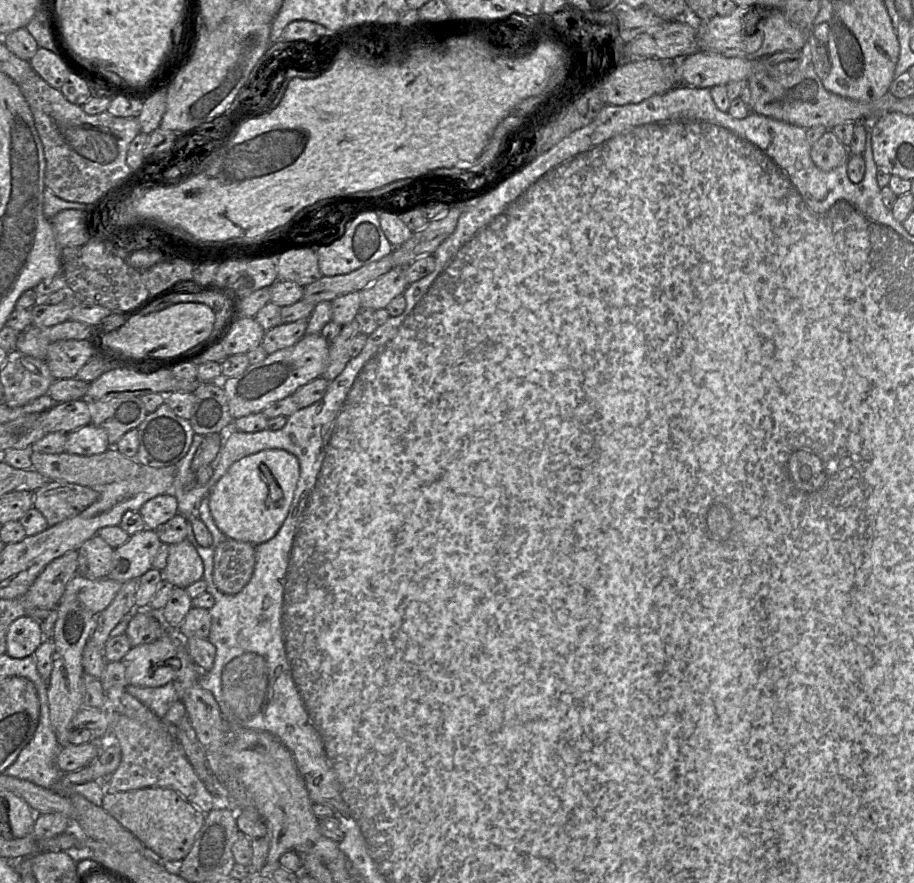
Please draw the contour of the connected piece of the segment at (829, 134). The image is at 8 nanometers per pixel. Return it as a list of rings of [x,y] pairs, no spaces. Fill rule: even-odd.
[[[827,130],[814,145],[811,145],[810,155],[814,164],[824,172],[847,163],[851,156],[848,148],[831,130]]]

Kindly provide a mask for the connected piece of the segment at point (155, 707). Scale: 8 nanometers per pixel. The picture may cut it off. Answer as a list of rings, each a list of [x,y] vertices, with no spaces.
[[[172,682],[160,687],[127,685],[125,690],[142,704],[146,704],[159,719],[165,716],[174,702],[180,700]]]

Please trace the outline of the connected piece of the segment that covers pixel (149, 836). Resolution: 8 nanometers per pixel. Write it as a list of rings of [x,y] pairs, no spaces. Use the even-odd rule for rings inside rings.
[[[149,787],[126,792],[105,792],[101,807],[129,830],[164,863],[178,864],[190,851],[205,814],[169,788]]]

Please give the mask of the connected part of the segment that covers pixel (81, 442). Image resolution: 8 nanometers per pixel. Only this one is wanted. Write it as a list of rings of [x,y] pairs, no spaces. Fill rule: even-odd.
[[[89,423],[66,434],[65,451],[77,455],[94,455],[110,447],[107,432]]]

